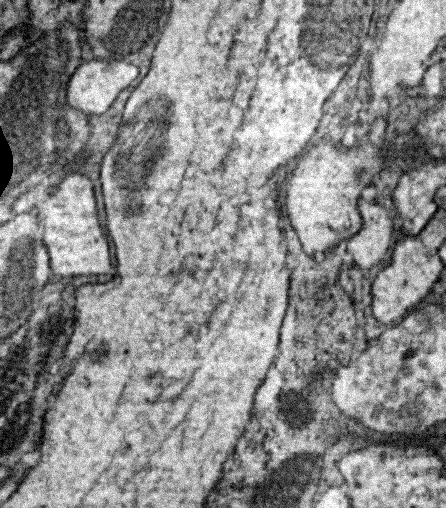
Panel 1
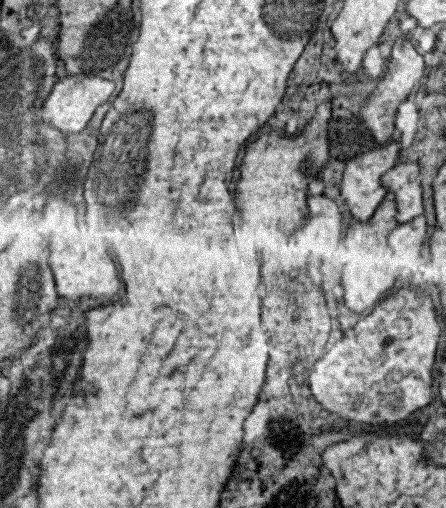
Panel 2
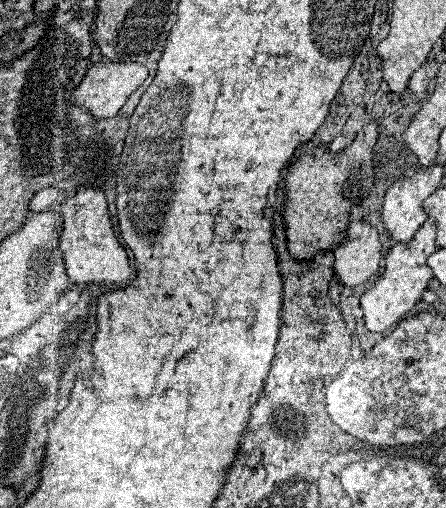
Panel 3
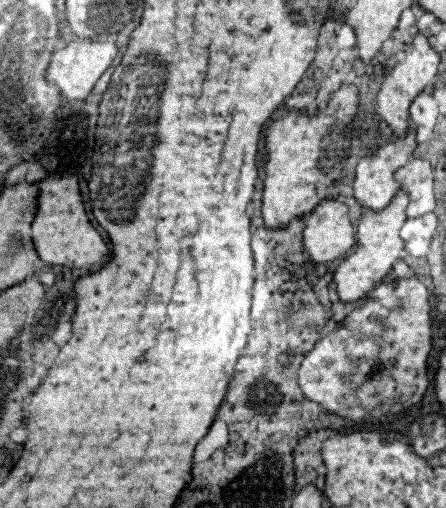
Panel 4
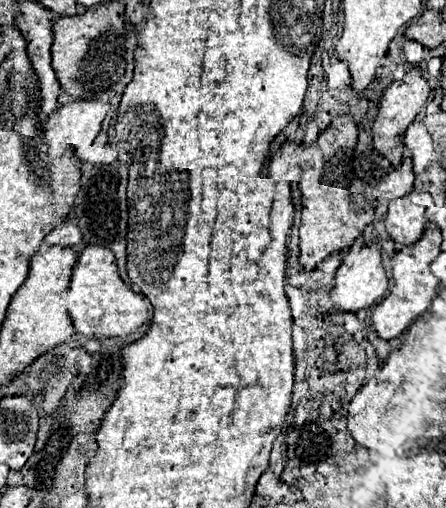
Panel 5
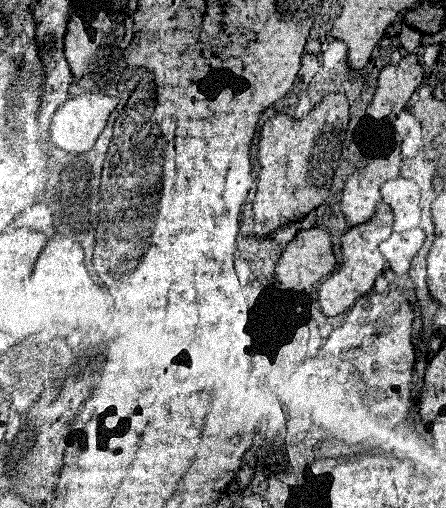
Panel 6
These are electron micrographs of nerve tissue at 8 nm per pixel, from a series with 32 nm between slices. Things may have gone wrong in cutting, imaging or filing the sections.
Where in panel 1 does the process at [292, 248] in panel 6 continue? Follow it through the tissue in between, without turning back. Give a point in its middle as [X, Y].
[367, 248]

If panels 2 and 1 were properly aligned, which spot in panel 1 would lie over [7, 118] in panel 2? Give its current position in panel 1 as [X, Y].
[30, 95]

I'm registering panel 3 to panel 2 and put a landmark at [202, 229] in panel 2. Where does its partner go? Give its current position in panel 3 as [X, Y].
[231, 215]

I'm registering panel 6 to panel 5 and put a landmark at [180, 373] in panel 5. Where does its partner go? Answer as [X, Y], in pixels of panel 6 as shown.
[157, 373]

